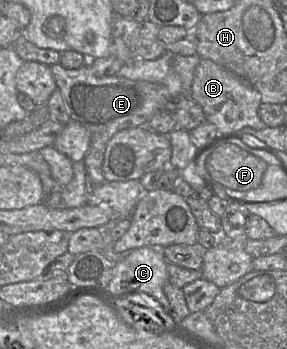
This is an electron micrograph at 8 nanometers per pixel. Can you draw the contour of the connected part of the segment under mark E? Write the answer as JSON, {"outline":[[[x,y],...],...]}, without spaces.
{"outline":[[[60,63],[49,67],[71,120],[82,124],[90,133],[90,147],[83,159],[90,189],[106,181],[102,164],[107,143],[113,135],[127,128],[147,126],[152,116],[163,109],[171,96],[175,96],[165,86],[157,83],[131,80],[118,75],[96,76],[89,64],[78,69],[67,69]]]}

